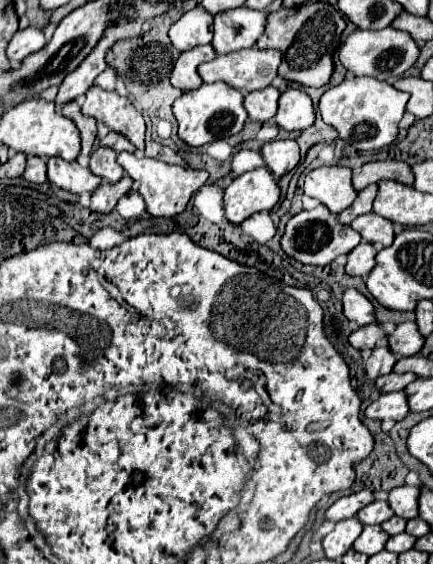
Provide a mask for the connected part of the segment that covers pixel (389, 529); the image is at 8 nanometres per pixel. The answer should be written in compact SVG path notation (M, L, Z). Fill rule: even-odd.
M393 516L391 520L383 522L383 526L381 526L381 528L383 528L387 534L395 536L395 534L405 532L405 524L407 524L407 520L403 520L403 518L399 518L399 516Z

